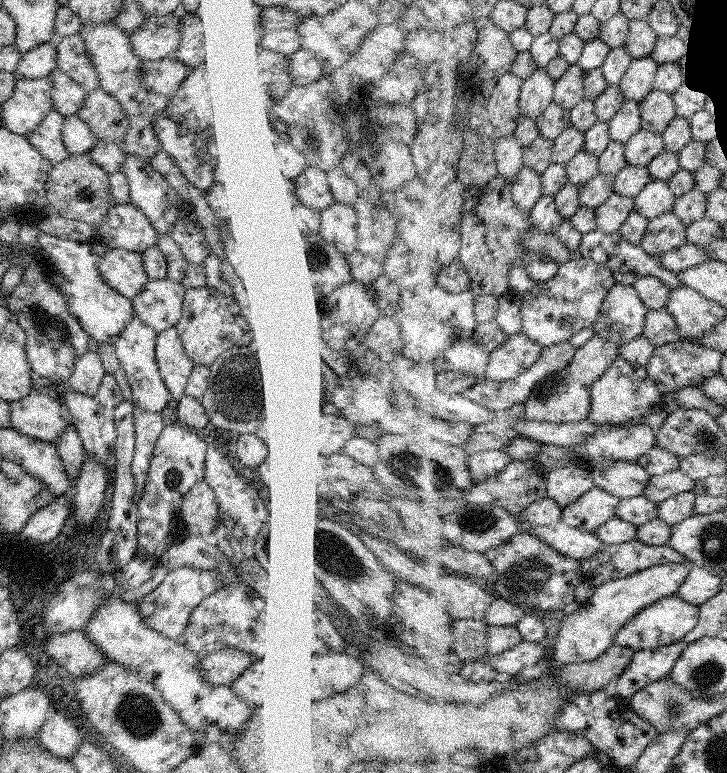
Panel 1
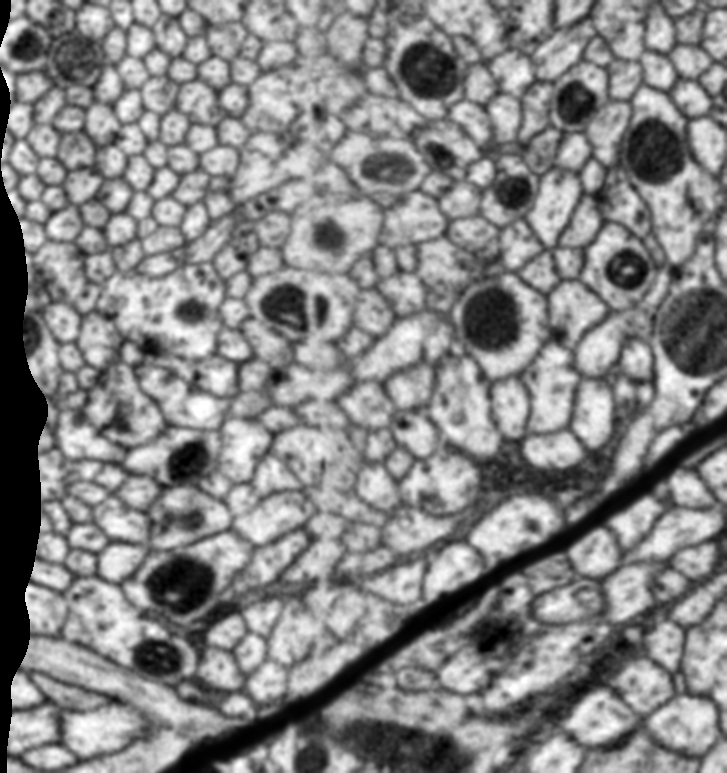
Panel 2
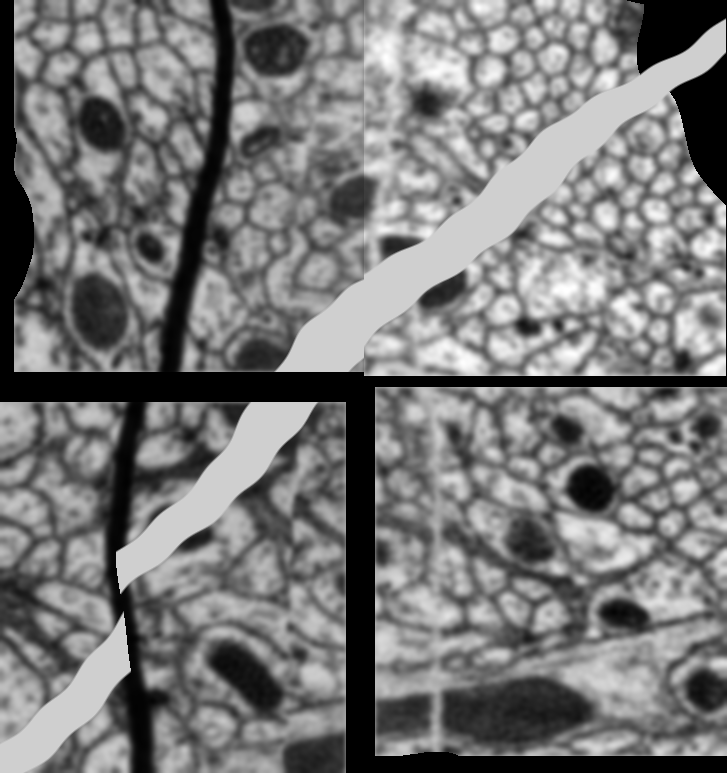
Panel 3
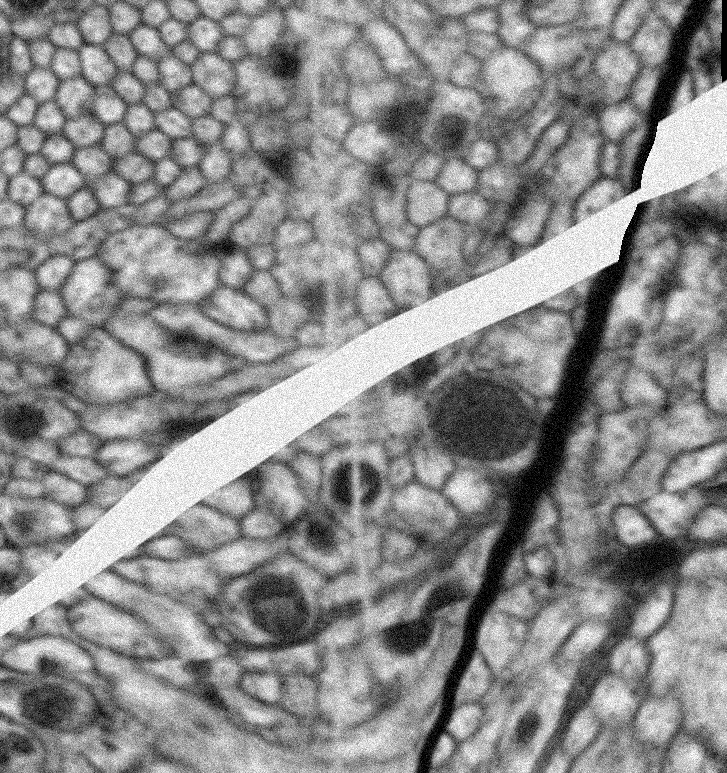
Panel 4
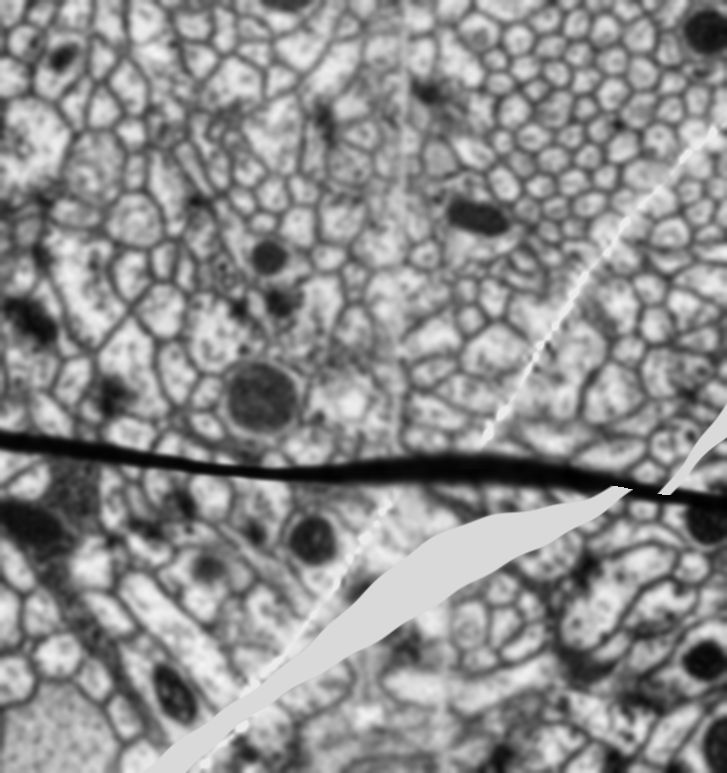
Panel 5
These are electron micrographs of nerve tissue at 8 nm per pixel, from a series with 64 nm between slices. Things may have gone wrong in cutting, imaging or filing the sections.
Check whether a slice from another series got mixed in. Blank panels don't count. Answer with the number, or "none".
none

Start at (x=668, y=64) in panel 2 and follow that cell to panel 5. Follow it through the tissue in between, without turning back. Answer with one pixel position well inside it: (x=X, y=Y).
(x=76, y=11)

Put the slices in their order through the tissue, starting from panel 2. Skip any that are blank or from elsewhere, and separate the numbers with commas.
2, 3, 4, 1, 5

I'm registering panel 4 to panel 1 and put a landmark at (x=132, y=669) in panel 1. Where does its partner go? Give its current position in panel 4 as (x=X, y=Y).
(x=531, y=682)

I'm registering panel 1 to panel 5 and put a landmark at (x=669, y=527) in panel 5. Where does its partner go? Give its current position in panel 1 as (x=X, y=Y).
(x=675, y=549)

